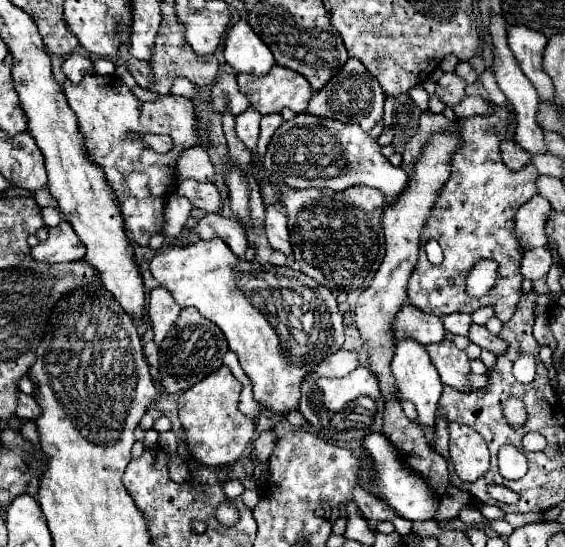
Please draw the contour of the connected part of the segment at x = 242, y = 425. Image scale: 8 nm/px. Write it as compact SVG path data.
M219 368L219 372L213 372L211 376L207 376L207 380L191 386L181 394L179 420L187 438L185 442L189 454L203 466L235 464L243 456L247 444L251 442L255 424L237 410L239 394L241 384L235 380L229 368Z

